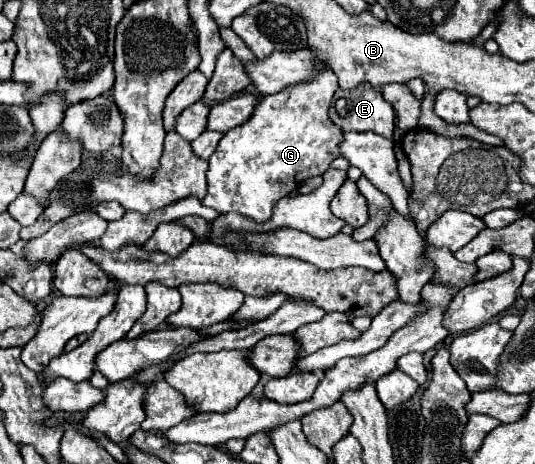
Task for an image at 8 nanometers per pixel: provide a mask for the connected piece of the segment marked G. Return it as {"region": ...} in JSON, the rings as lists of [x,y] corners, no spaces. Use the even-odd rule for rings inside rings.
{"region":[[[323,70],[313,82],[295,84],[275,96],[261,98],[253,116],[245,124],[225,132],[209,158],[209,192],[203,204],[221,214],[239,212],[265,222],[279,198],[293,192],[303,180],[323,176],[339,156],[337,144],[343,134],[327,114],[337,90],[337,76]]]}

